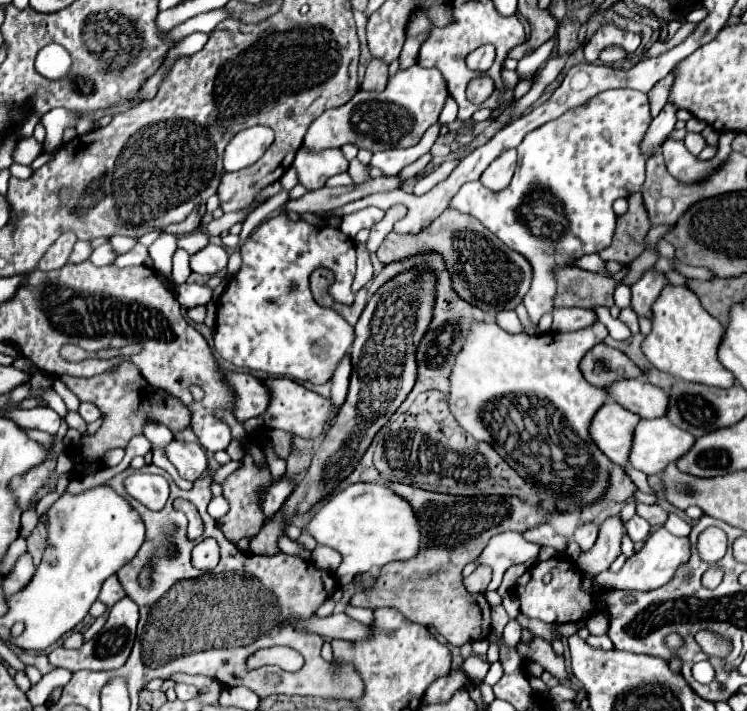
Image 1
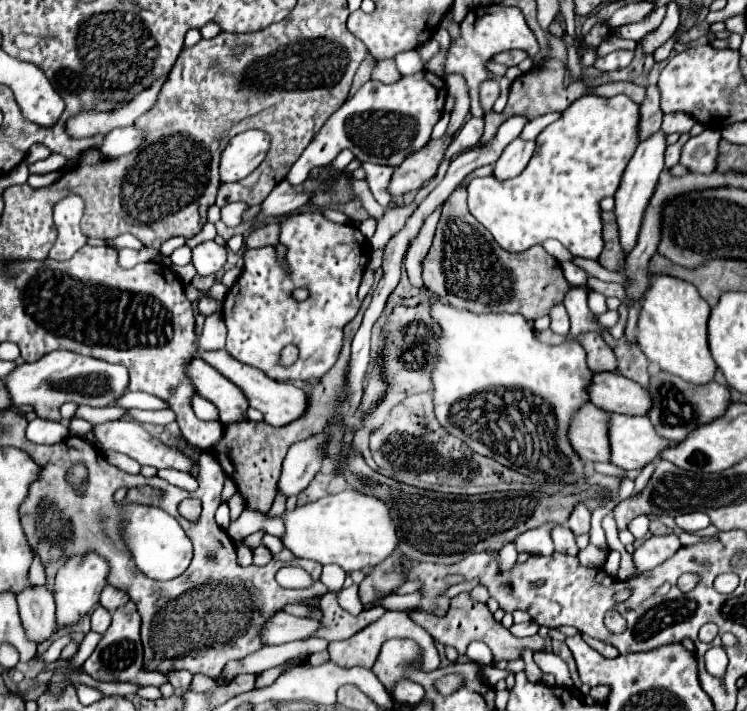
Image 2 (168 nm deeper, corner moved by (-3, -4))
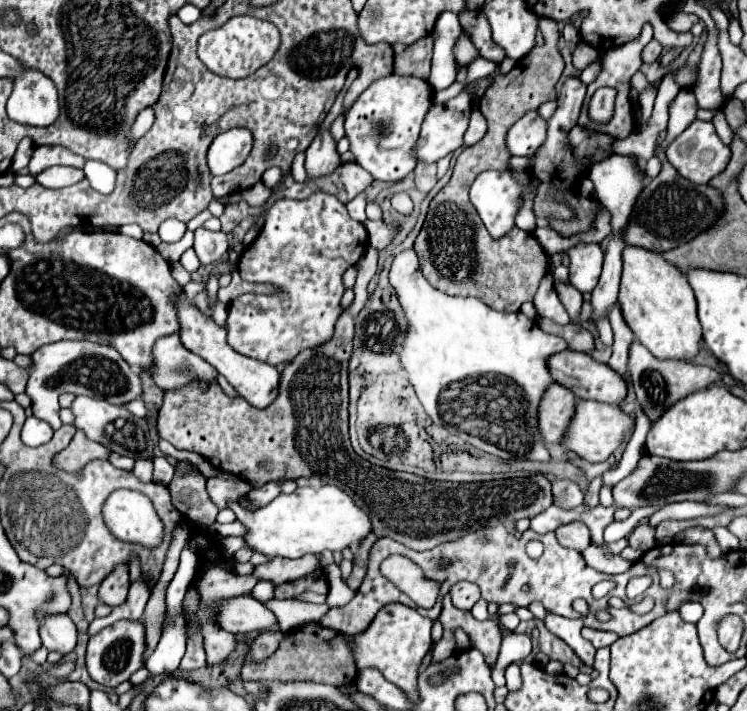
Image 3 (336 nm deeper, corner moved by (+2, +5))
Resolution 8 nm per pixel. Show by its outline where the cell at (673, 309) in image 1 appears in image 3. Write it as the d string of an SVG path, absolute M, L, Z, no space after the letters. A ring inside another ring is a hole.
M625 247L619 303L623 317L637 341L657 359L693 361L701 351L701 325L697 319L697 299L687 277L667 263L659 253L641 247Z

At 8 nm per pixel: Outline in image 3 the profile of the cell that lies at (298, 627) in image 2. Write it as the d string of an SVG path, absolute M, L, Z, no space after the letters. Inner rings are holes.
M251 595L239 599L225 599L215 603L217 623L231 633L249 635L253 631L267 631L277 625L277 617L263 603Z

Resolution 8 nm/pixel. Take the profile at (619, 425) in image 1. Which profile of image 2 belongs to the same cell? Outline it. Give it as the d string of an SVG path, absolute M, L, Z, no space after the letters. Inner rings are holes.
M582 404L570 424L568 424L568 442L574 452L586 462L608 462L610 450L606 444L606 420L608 412L594 408L594 404Z

